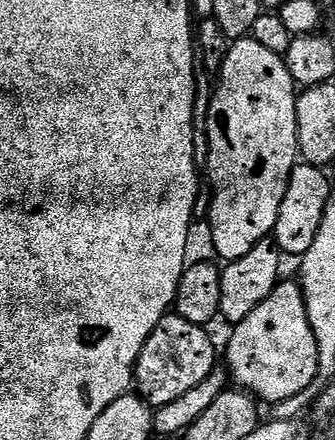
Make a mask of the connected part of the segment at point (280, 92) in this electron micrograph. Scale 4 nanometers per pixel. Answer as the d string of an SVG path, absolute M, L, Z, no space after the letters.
M252 36L236 39L230 45L216 78L217 91L214 92L213 99L209 102L209 115L205 118L205 130L209 133L209 182L213 185L213 203L209 206L209 230L213 233L213 246L217 249L218 254L216 257L225 258L224 261L230 263L239 260L239 256L247 256L247 252L251 252L251 248L255 248L255 244L270 237L275 228L275 220L279 220L279 208L283 204L283 196L287 192L289 177L293 167L299 162L297 149L297 96L299 90L287 68L284 57L270 52L268 48L263 48L263 44L256 42Z

